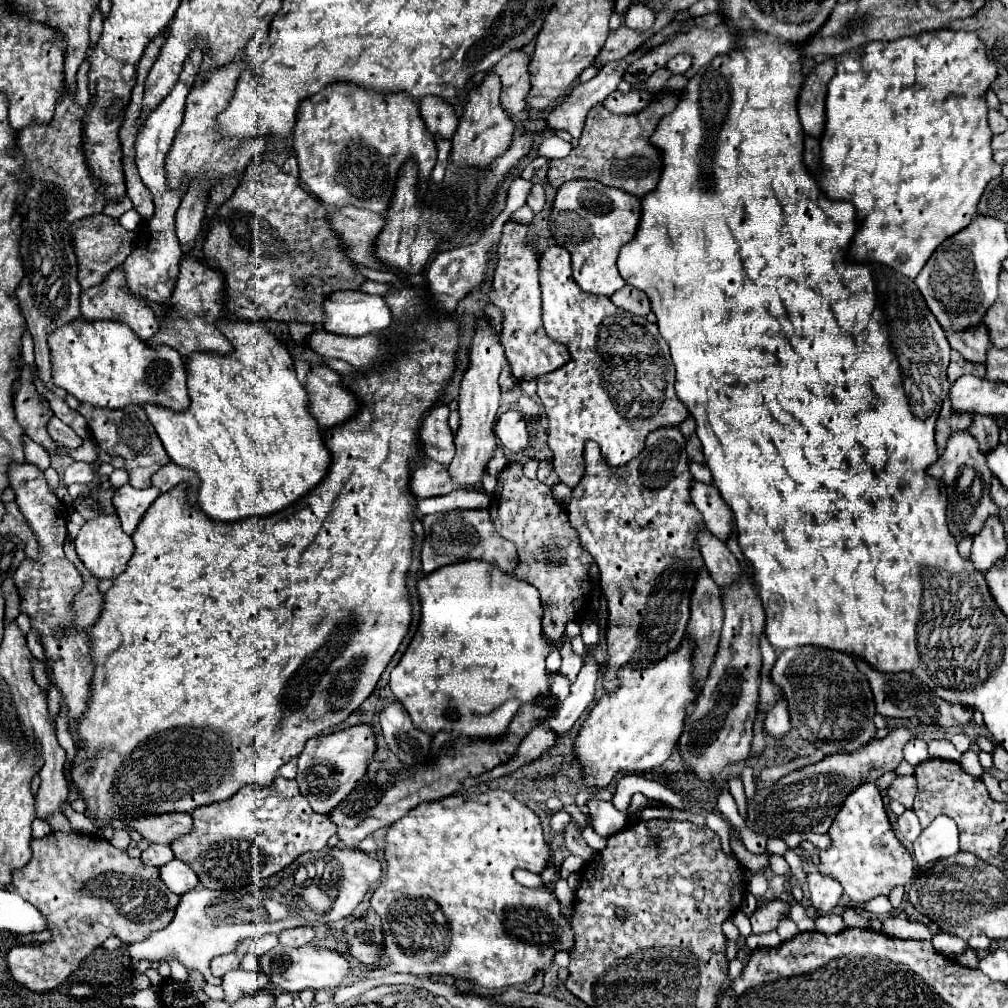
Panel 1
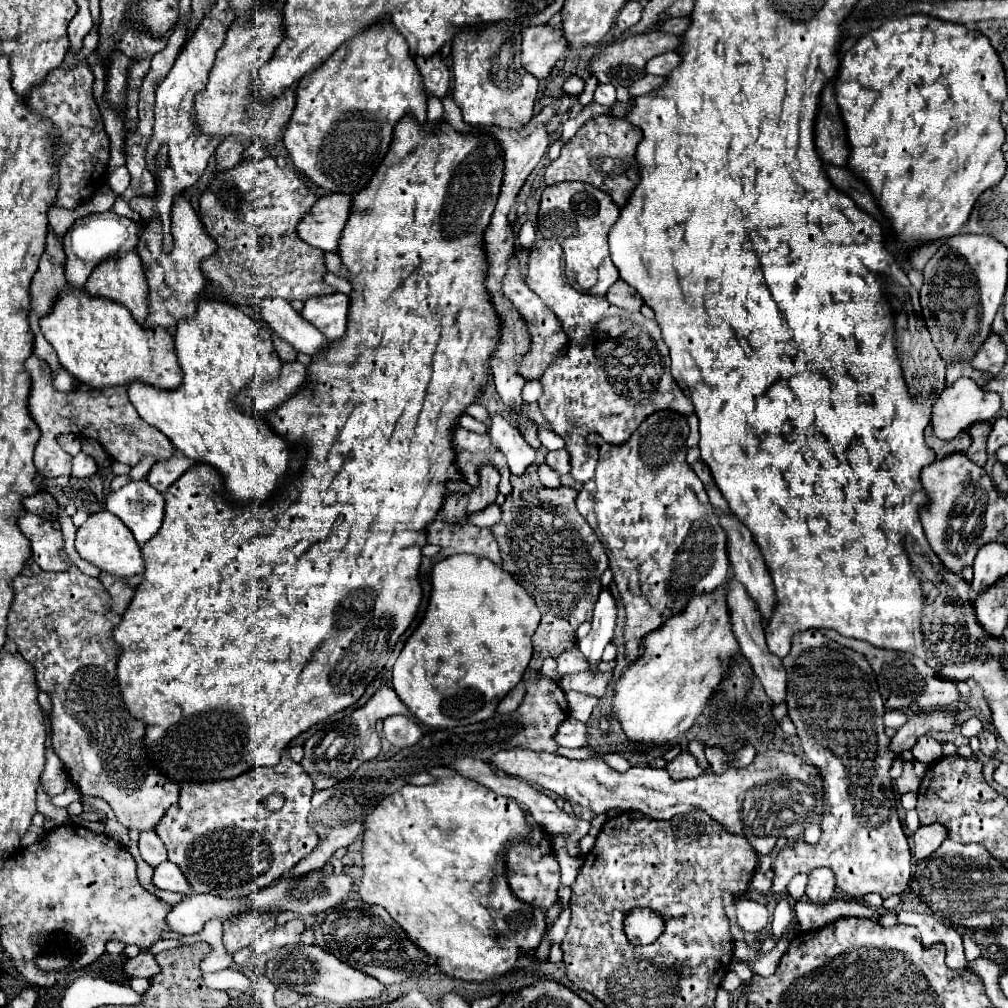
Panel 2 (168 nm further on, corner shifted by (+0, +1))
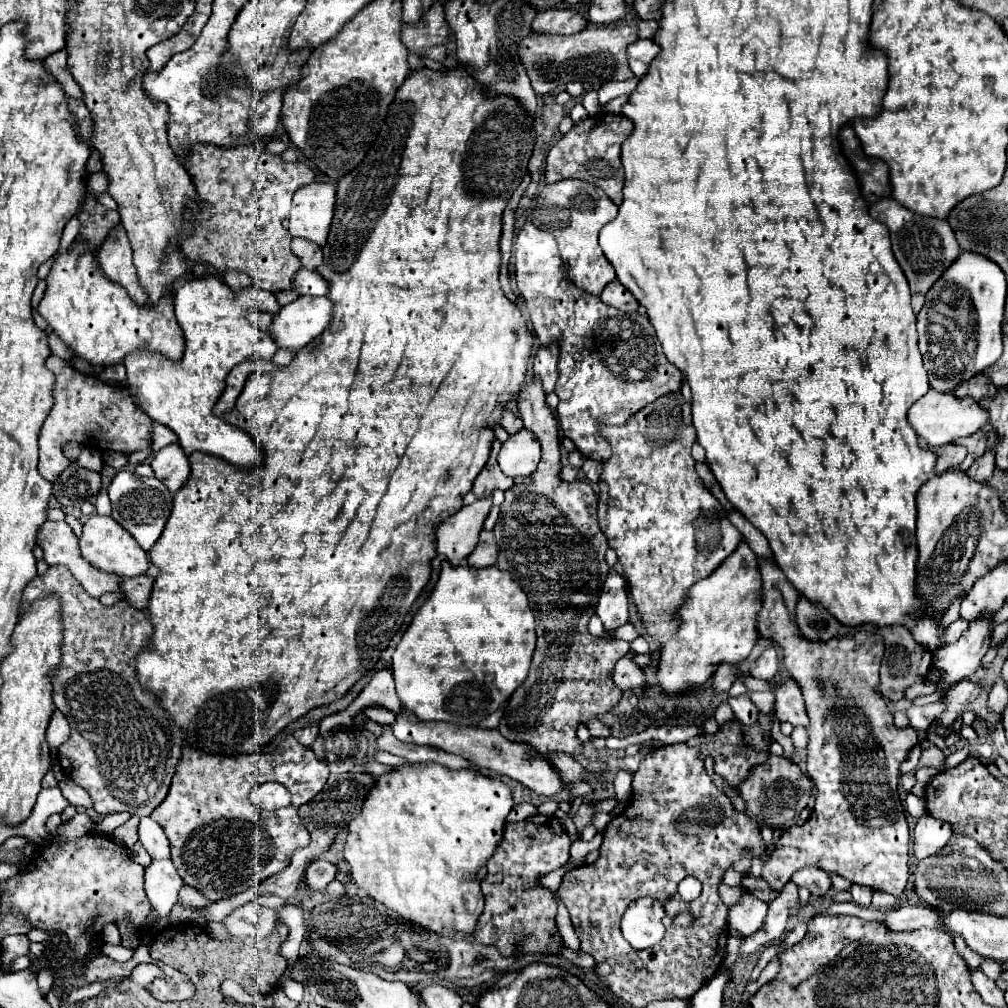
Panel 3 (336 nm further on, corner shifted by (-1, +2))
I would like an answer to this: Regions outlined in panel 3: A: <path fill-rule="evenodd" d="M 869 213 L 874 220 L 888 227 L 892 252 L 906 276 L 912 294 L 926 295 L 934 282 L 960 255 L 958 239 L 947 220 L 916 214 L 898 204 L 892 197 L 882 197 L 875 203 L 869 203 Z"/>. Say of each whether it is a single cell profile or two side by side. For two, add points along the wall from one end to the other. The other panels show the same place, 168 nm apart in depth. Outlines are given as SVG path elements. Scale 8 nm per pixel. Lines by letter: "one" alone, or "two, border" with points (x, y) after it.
A: one

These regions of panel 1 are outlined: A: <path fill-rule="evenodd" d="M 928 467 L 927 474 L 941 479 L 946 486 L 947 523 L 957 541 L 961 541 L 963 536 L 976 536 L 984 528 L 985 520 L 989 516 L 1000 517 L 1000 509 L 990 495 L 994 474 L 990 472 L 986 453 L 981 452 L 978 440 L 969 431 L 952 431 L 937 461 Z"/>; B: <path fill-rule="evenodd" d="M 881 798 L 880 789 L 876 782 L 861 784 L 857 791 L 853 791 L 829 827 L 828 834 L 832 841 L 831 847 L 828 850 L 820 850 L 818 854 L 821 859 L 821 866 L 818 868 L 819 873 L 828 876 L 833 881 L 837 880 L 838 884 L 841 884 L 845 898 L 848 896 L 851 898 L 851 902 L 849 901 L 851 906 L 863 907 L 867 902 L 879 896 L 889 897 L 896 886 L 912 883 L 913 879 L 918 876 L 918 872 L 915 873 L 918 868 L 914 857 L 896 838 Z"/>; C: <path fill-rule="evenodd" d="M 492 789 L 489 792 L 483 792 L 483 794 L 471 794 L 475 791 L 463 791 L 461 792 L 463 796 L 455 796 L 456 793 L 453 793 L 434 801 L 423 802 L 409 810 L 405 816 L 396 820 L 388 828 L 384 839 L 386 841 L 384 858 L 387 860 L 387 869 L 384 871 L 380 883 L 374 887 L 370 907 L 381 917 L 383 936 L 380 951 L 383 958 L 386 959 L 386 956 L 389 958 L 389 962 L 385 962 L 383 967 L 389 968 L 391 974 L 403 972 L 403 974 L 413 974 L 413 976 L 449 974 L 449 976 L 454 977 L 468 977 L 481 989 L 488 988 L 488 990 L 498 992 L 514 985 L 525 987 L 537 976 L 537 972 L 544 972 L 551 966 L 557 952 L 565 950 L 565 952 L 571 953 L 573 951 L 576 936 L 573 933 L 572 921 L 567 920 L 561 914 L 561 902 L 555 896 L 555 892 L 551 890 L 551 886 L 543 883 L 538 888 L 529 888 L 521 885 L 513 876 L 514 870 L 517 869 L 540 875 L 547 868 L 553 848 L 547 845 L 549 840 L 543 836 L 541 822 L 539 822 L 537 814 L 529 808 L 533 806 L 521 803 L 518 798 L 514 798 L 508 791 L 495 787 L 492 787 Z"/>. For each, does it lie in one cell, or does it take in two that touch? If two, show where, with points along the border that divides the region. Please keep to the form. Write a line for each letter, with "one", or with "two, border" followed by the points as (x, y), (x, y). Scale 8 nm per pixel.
A: one
B: one
C: one

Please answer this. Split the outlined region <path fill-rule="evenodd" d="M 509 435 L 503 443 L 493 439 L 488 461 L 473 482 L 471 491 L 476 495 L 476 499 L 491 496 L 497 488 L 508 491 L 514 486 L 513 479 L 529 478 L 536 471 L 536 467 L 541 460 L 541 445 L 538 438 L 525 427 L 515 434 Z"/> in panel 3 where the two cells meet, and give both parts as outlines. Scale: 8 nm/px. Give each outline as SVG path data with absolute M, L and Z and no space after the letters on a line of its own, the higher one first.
M523 427L515 434L509 434L507 440L501 443L500 451L497 454L497 462L502 473L516 478L529 478L536 471L541 460L541 445L533 432Z
M493 439L488 461L473 482L471 491L476 495L476 499L491 496L492 492L497 490L497 488L508 491L514 486L511 476L502 473L502 469L498 465L497 454L500 451L500 447L501 442Z

